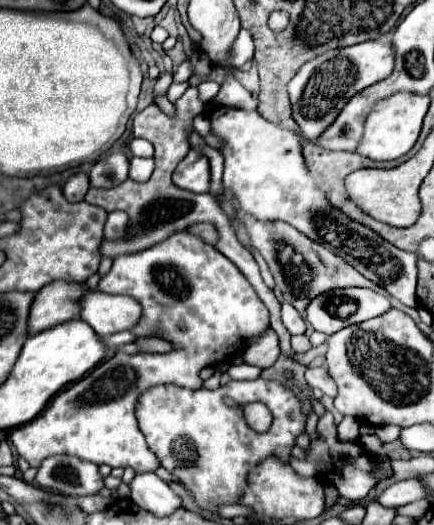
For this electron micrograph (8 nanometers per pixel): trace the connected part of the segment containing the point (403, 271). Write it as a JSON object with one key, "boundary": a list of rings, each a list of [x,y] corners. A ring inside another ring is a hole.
{"boundary":[[[219,107],[215,111],[217,113],[209,115],[213,133],[227,141],[221,149],[225,157],[223,185],[227,191],[235,193],[241,213],[249,213],[257,219],[281,219],[293,225],[309,239],[341,255],[351,267],[381,285],[403,305],[417,307],[417,255],[397,249],[373,229],[353,221],[341,209],[327,203],[321,189],[311,183],[311,173],[301,155],[303,137],[299,133],[265,121],[255,111],[249,113],[233,107]]]}

